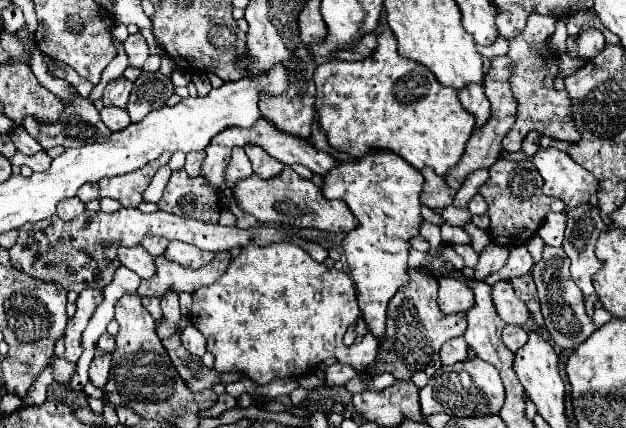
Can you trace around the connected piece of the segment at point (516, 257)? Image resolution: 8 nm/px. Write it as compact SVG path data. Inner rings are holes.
M515 246L515 248L511 248L511 252L509 252L509 262L507 262L501 270L497 270L495 274L489 274L489 276L485 278L485 282L493 286L493 284L499 282L499 280L511 280L511 278L515 278L515 276L523 276L523 274L527 274L531 268L533 268L533 258L531 258L529 250L527 250L525 246Z

